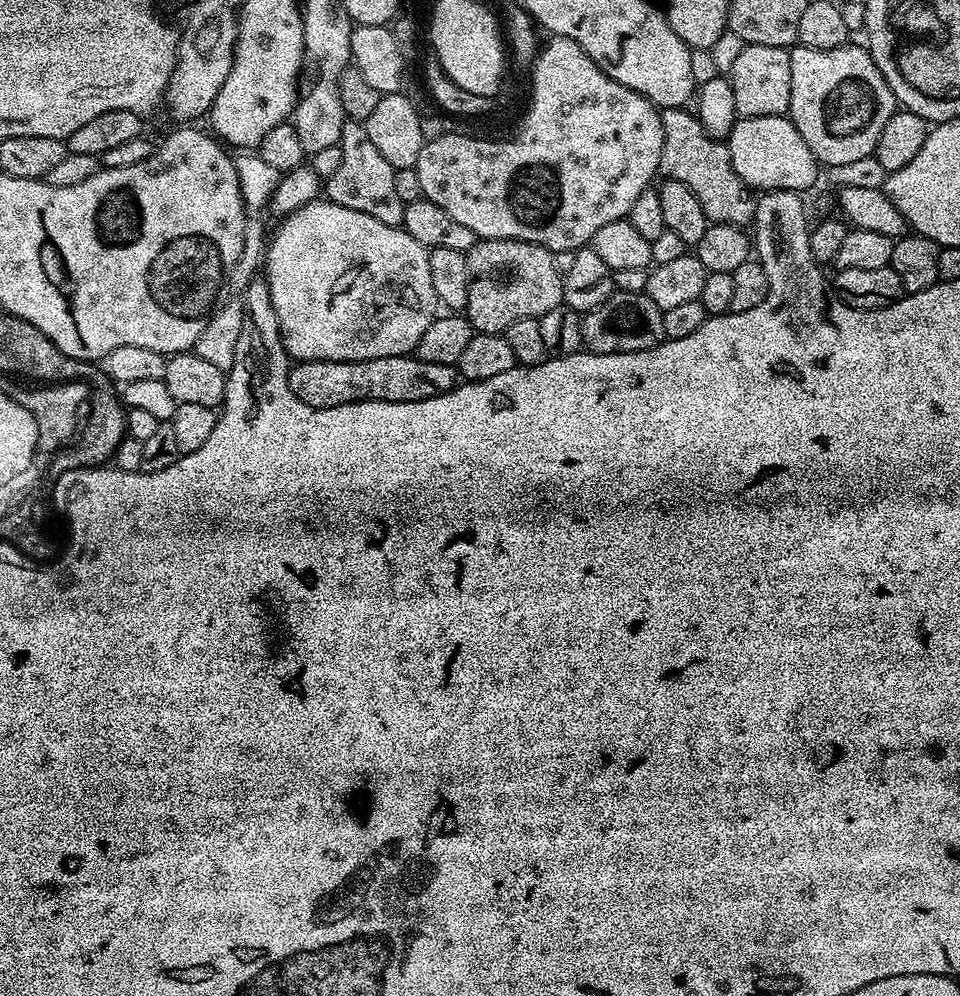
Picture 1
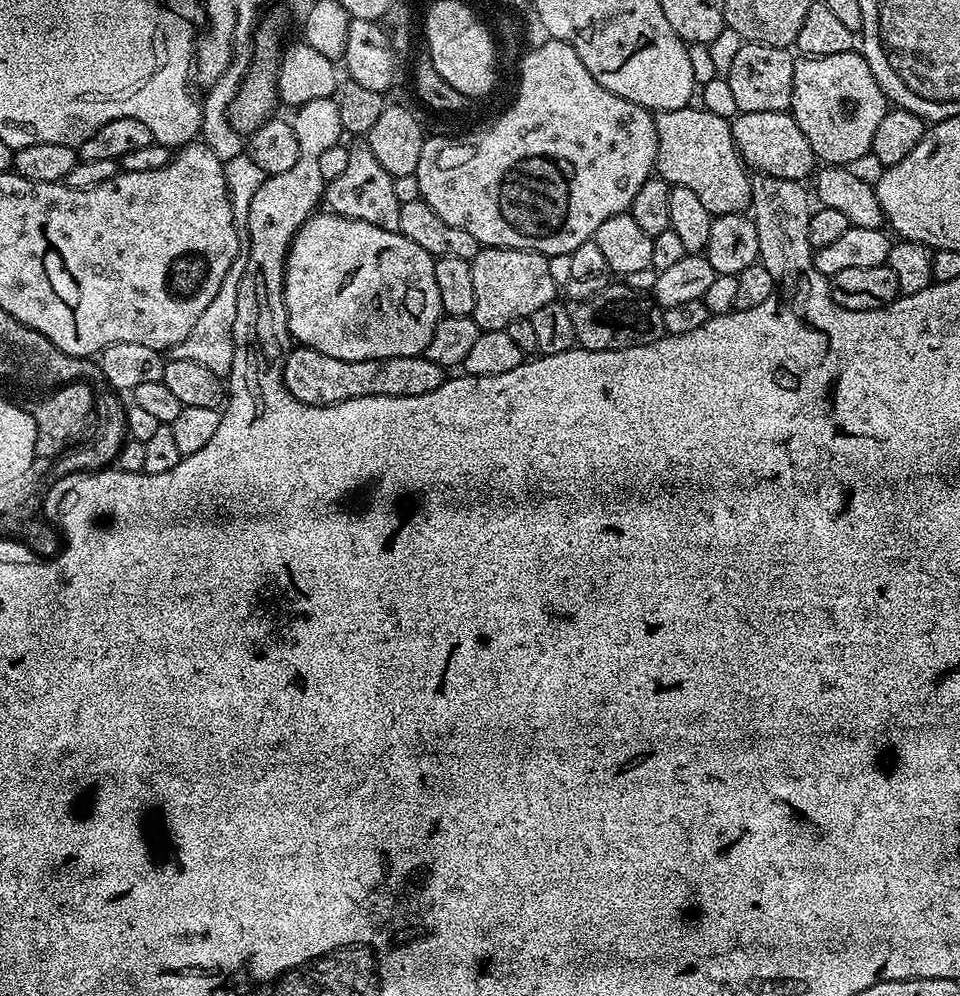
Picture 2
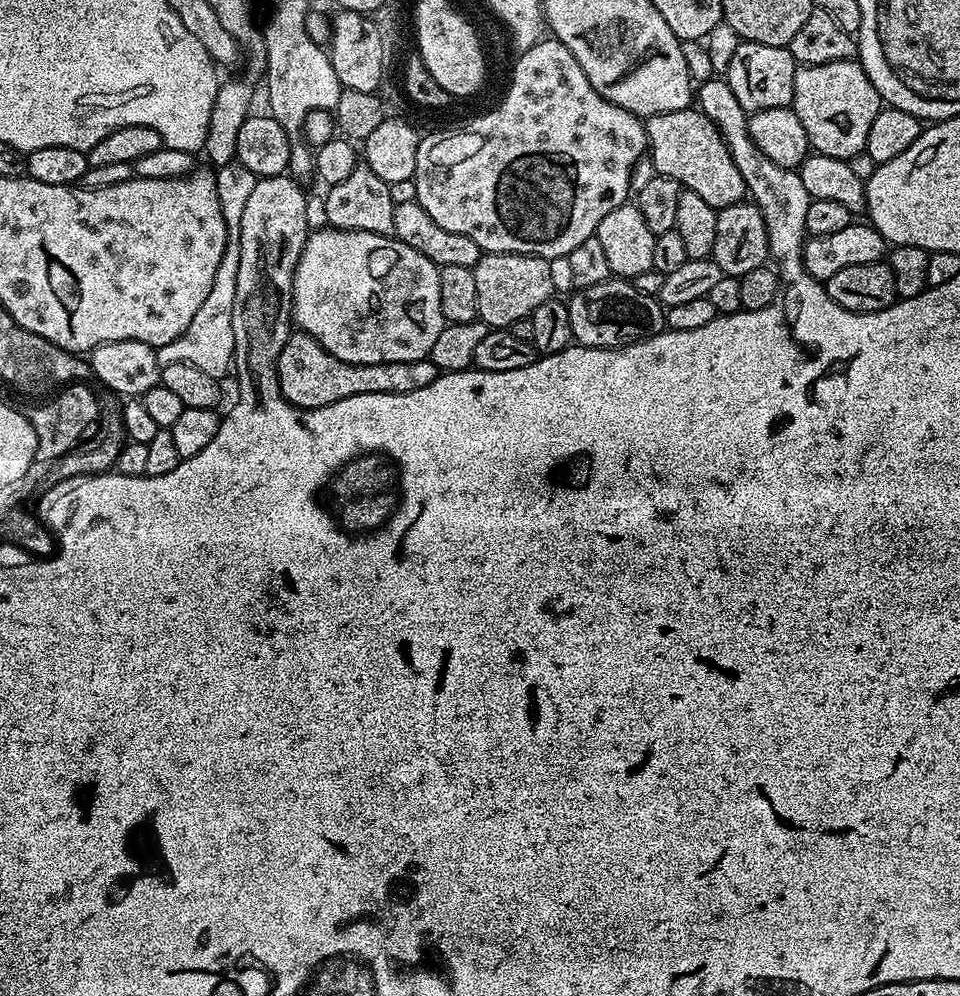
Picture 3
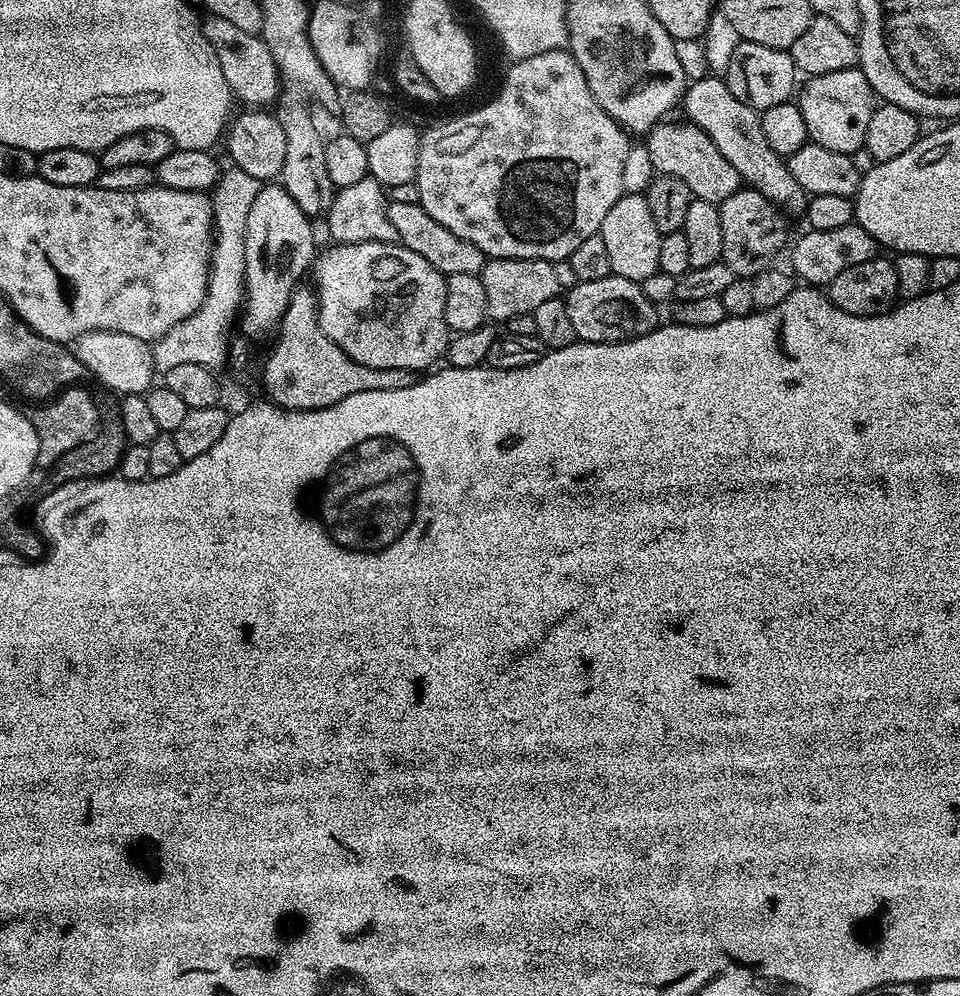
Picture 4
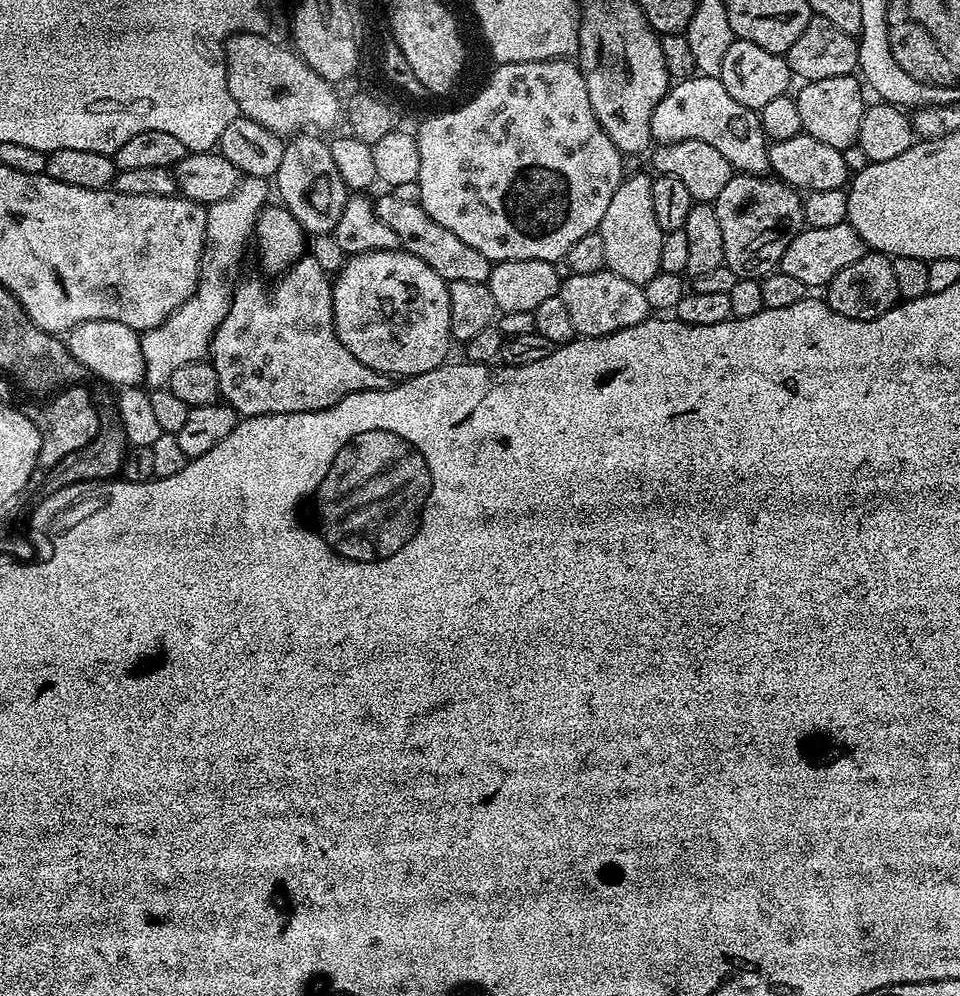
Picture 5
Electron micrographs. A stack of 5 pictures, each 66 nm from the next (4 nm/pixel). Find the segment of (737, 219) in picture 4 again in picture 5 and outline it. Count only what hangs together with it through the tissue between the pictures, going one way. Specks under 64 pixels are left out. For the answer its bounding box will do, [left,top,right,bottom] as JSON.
[714,174,806,280]

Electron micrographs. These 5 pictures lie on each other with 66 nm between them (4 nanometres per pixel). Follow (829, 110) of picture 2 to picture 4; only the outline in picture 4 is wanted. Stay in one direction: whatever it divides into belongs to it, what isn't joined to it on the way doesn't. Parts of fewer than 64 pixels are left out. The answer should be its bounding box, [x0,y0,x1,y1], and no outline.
[798,67,874,154]

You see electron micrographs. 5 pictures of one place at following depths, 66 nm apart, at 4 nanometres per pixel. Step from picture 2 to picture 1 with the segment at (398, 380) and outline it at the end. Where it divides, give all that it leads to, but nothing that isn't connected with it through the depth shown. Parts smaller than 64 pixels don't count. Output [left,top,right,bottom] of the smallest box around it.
[288,355,458,408]

